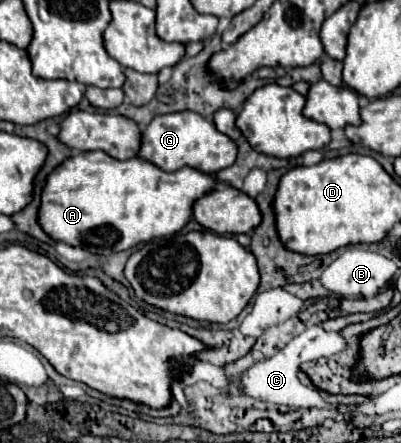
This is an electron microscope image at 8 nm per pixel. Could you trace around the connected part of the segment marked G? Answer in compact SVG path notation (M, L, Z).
M180 111L168 115L156 115L150 125L142 131L138 157L154 163L162 171L176 171L182 167L192 167L200 173L214 175L220 169L226 169L234 163L238 149L230 137L218 133L214 123L206 121L202 115L194 111Z

